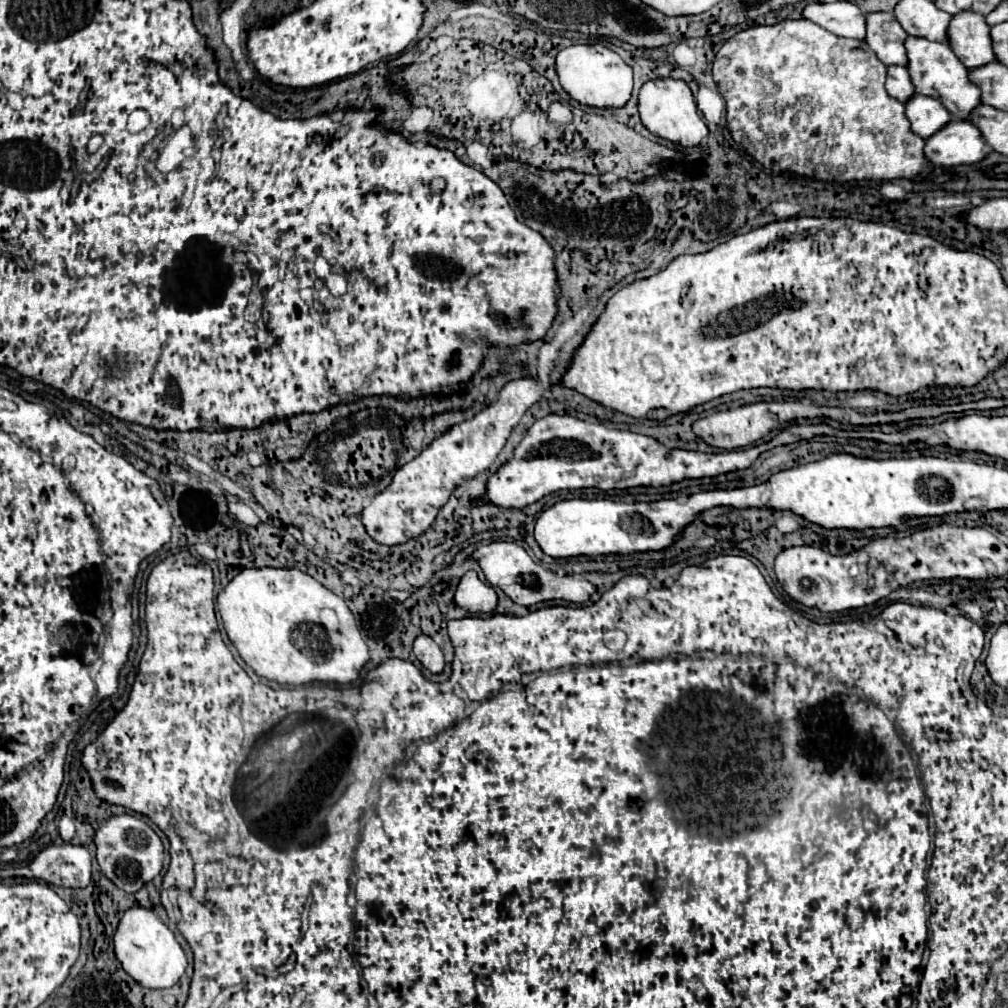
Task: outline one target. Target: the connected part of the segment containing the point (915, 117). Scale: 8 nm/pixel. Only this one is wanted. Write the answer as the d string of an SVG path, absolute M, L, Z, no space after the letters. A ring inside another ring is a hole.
M913 95L905 103L905 115L911 123L911 131L923 139L935 135L951 121L951 115L941 107L941 101L927 95Z

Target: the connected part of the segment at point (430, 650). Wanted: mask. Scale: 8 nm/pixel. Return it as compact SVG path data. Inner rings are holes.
M419 635L413 643L413 653L415 657L421 661L423 667L427 667L431 673L441 673L443 671L443 653L439 649L439 645L427 637L427 635Z

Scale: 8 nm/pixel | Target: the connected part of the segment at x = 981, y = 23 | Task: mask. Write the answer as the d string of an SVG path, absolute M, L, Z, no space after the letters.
M961 11L953 15L947 29L949 47L967 69L977 69L997 59L989 31L991 27L985 23L985 17L975 11Z

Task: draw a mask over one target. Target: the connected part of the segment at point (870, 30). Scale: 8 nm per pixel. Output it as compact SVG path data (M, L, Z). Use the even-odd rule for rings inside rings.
M869 13L867 15L867 45L875 55L889 67L901 65L907 67L909 59L905 55L907 33L897 23L893 13Z

